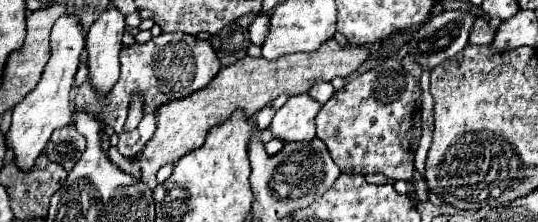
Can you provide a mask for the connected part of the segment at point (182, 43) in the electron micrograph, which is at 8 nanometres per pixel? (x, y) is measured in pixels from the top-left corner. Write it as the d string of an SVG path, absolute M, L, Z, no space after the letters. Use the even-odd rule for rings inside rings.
M161 33L159 37L151 39L149 43L143 43L143 45L135 43L131 47L121 49L121 77L119 77L117 85L113 87L105 107L99 107L99 99L89 83L83 83L81 87L75 89L75 105L97 113L105 125L109 123L115 129L115 133L119 135L121 155L135 157L145 147L145 143L151 139L151 135L155 133L157 107L161 107L163 103L169 103L173 99L183 99L199 89L207 87L211 83L211 79L219 73L219 69L221 69L221 63L209 41L201 41L187 33ZM133 91L141 91L145 95L145 113L143 113L143 121L133 131L125 131L123 125L127 119L127 105L129 105L129 97Z

